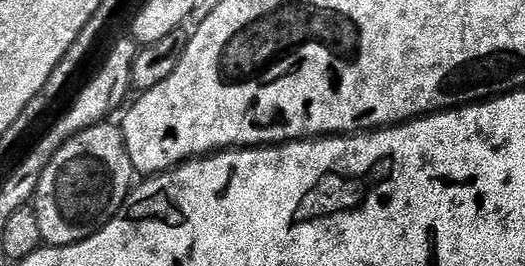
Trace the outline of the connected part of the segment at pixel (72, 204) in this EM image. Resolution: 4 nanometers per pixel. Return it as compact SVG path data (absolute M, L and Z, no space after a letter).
M111 123L89 126L81 134L74 135L69 142L61 146L42 171L31 207L37 214L41 238L46 247L75 245L83 241L92 236L98 228L120 215L121 209L126 205L127 195L132 190L137 173L129 158L129 150L125 146L122 127L118 123Z

